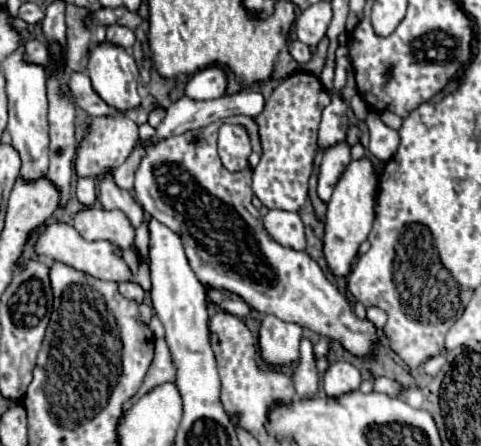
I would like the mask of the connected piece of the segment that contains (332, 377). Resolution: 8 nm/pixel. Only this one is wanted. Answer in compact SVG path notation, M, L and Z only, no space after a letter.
M335 362L327 368L323 376L323 390L327 396L341 396L357 390L361 384L361 374L351 362Z

